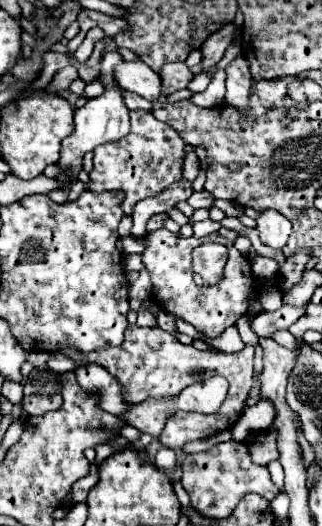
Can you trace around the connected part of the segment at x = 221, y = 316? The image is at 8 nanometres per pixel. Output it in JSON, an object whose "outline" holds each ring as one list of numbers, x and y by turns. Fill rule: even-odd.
{"outline":[[157,229,149,231,145,237,145,251,143,251,143,265,151,275,153,281,153,297,155,301,169,313,185,319,191,323,197,331,201,331,207,337,219,337,229,325,235,325,235,321,247,313,247,295,251,287,259,285,251,273,251,263,241,255,233,246,231,241,214,232,206,237,189,237,183,239,177,233,169,233,167,229],[215,241,221,243,228,249,228,259,225,265,225,272,221,281,213,287,199,287,193,281,193,271,191,271,191,253,195,247]]}

